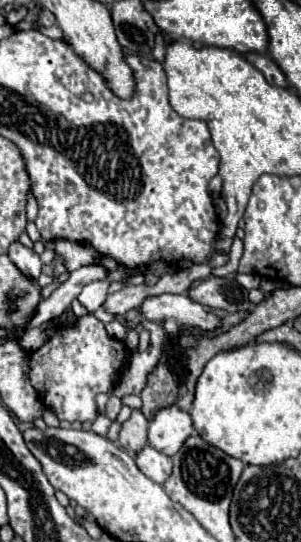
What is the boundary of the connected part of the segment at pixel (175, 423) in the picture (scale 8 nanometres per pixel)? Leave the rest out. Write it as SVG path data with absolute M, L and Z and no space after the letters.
M176 404L160 410L148 424L148 444L158 452L172 456L194 432L192 416Z

